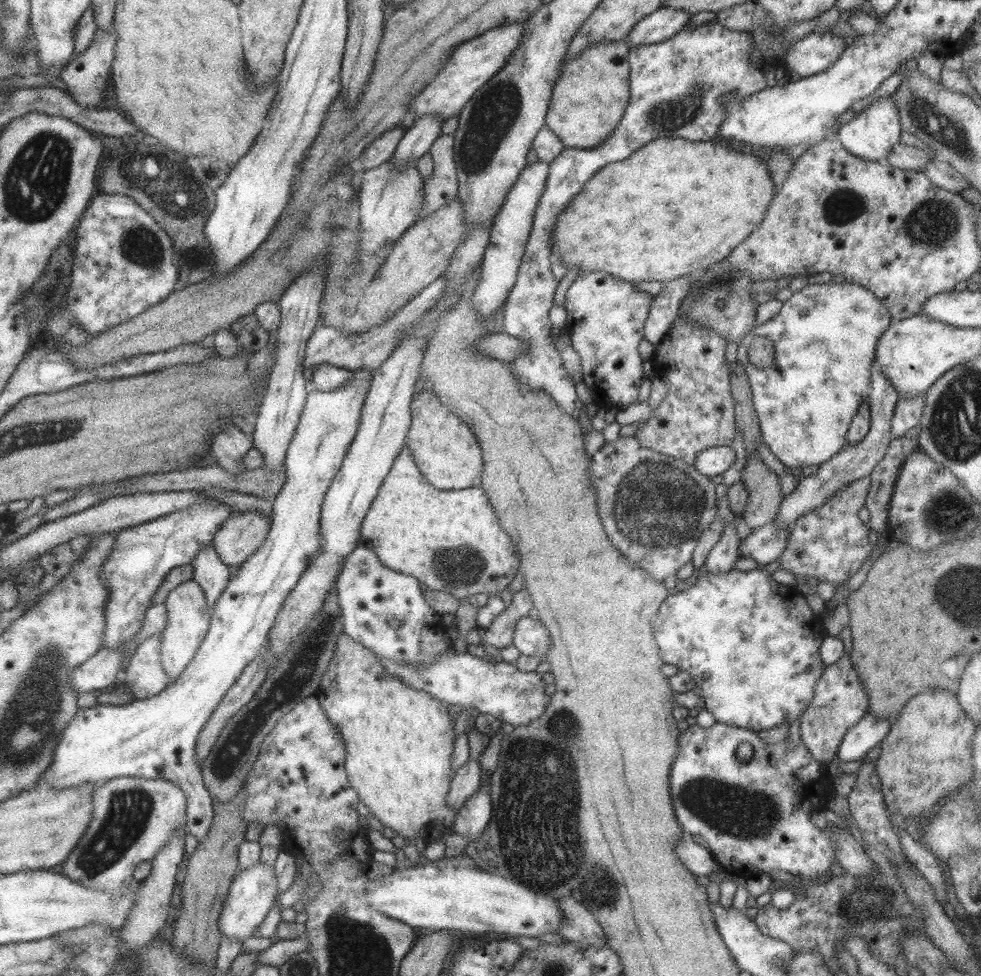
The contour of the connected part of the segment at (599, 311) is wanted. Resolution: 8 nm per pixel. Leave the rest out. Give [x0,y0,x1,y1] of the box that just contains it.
[564,271,654,410]

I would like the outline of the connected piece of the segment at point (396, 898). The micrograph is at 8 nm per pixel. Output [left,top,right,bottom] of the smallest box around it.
[365,866,561,939]

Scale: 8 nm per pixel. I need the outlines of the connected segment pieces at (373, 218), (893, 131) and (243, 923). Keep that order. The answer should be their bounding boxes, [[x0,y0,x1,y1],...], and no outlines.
[[358,162,423,256],[835,96,901,161],[217,861,278,942]]

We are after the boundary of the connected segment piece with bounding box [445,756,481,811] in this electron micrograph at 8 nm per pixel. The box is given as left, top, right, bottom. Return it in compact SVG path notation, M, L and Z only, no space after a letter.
M473 756L456 770L445 794L445 805L457 811L465 799L478 790L480 784L481 769Z

